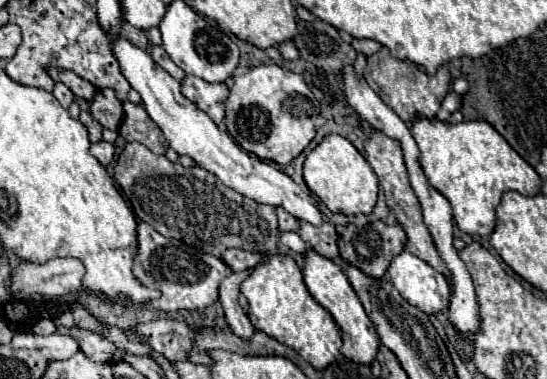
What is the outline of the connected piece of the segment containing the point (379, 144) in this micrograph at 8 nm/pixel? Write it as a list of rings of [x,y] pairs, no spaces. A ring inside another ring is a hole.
[[[376,130],[376,132],[372,134],[372,138],[368,140],[368,144],[366,144],[364,156],[366,156],[366,160],[370,162],[370,166],[372,166],[372,170],[376,172],[376,176],[378,176],[378,182],[380,182],[380,186],[382,186],[382,190],[384,190],[384,196],[386,196],[386,202],[388,202],[390,210],[394,212],[396,220],[404,226],[404,230],[406,230],[406,234],[408,234],[406,250],[408,250],[408,252],[414,252],[418,258],[422,258],[424,262],[428,262],[434,270],[442,272],[442,274],[450,280],[450,270],[446,268],[446,264],[444,264],[440,252],[434,248],[434,240],[432,240],[430,230],[426,228],[424,218],[422,218],[422,208],[420,208],[420,204],[418,204],[416,194],[414,194],[412,188],[410,188],[408,174],[406,174],[406,166],[404,166],[404,158],[402,158],[402,150],[400,150],[398,142],[392,140],[392,138],[388,138],[388,136],[384,136],[382,132]]]

